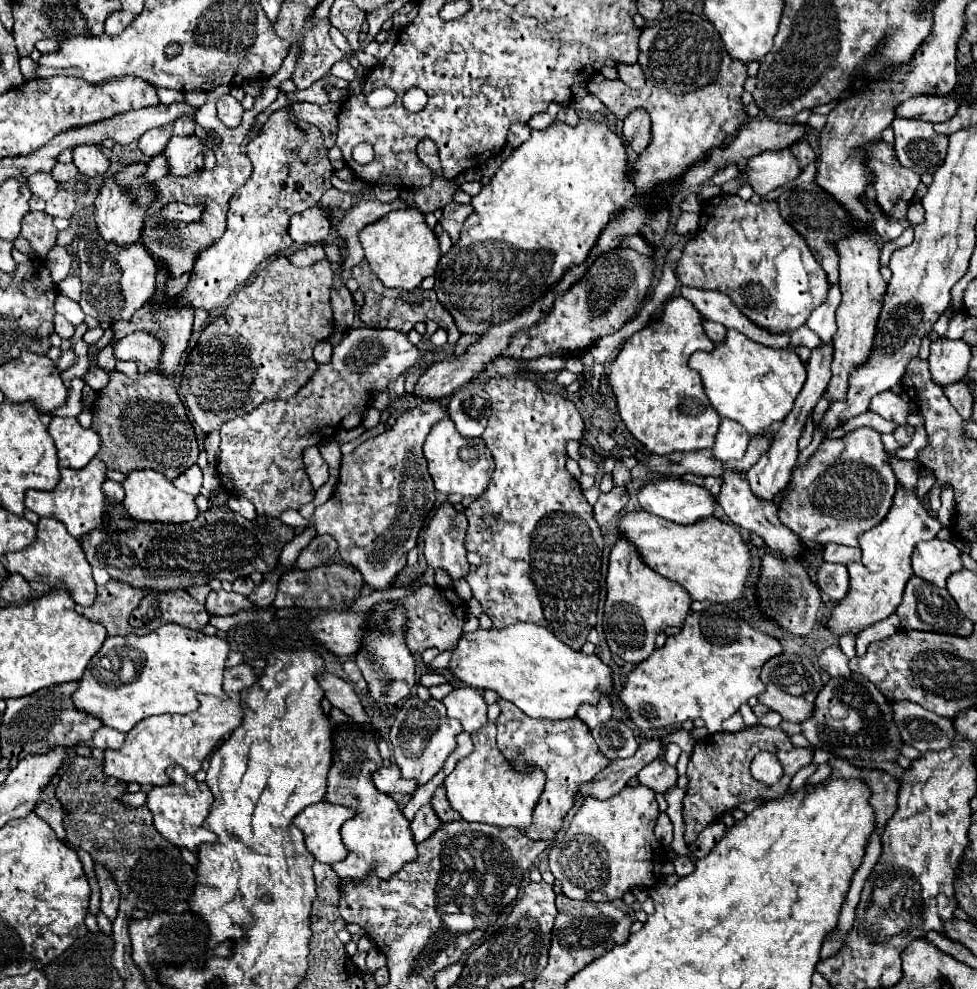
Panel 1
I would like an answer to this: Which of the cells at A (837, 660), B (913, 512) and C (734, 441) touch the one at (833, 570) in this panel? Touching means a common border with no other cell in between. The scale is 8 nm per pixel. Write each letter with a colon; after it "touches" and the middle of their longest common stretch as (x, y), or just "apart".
A: apart
B: touches (848, 584)
C: apart

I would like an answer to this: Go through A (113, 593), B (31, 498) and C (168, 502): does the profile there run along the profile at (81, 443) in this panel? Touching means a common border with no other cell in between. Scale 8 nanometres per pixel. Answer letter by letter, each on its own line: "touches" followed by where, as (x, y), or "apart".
A: apart
B: touches (79, 468)
C: apart

